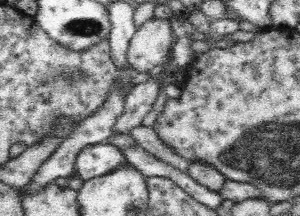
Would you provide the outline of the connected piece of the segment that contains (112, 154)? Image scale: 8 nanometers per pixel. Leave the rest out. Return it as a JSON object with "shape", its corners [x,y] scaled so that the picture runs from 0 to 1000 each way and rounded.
{"shape":[[[360,662],[300,667],[280,676],[253,713],[253,819],[273,833],[300,833],[327,815],[343,815],[363,792],[407,764],[417,731],[393,681]]]}

